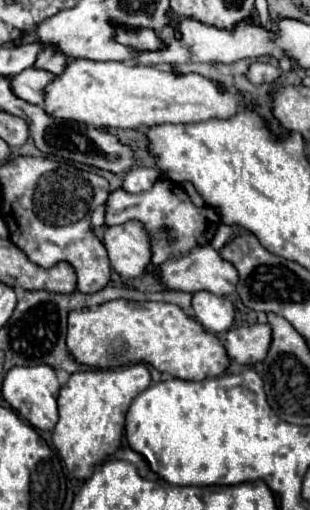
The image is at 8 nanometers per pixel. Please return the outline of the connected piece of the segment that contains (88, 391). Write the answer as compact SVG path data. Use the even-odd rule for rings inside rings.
M132 364L114 370L74 372L60 388L58 422L52 432L52 444L74 478L90 478L94 466L118 450L128 406L148 386L148 368L144 364Z

